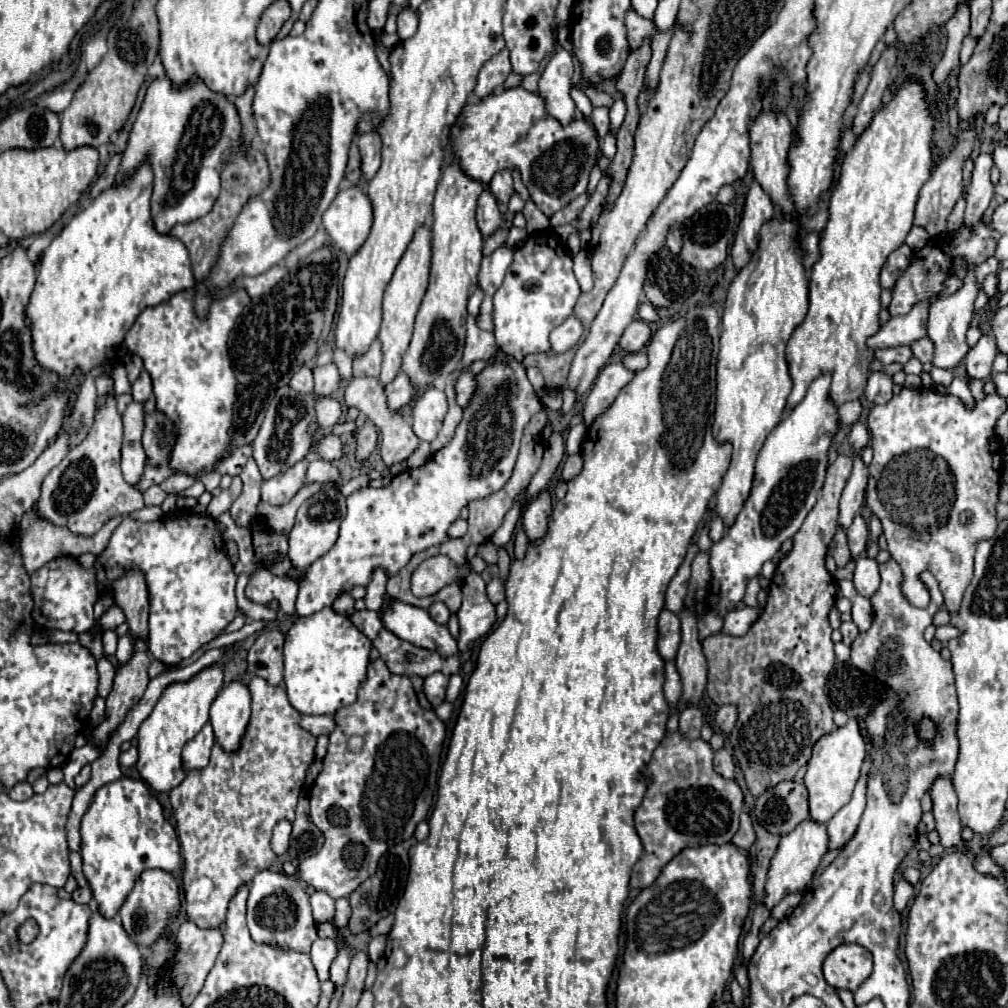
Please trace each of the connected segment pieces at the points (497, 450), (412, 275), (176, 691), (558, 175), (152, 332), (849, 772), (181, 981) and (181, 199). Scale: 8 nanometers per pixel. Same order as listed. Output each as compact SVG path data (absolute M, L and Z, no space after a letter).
M508 354L500 362L504 364L496 364L496 358L492 358L488 364L494 366L486 366L478 374L478 390L448 446L438 450L424 466L404 470L392 478L390 486L362 488L348 496L348 512L340 524L336 544L300 580L298 616L310 616L324 606L332 606L338 594L354 586L366 586L376 566L382 566L388 576L396 574L412 554L446 542L448 526L470 500L486 498L508 482L524 426L532 414L542 410L542 404L526 378L524 366L512 362Z
M422 226L416 230L414 240L410 242L406 254L402 256L390 284L386 286L384 292L384 320L382 328L378 332L378 340L382 342L382 370L380 370L380 382L388 386L396 374L400 372L402 366L402 356L408 350L408 344L412 340L412 328L414 328L414 318L420 308L422 296L428 286L428 272L430 272L430 228Z
M214 662L214 666L206 666L206 670L198 672L194 678L186 682L172 682L162 692L150 716L140 724L138 730L138 772L144 782L150 784L156 792L170 792L184 778L182 770L182 748L184 744L196 736L196 732L208 722L208 710L212 700L216 698L224 680L224 662Z
M520 86L468 104L460 114L460 124L452 128L450 138L462 170L482 184L488 184L494 172L520 170L530 198L548 218L586 192L588 174L598 162L600 152L600 138L586 116L576 114L562 126L556 118L550 118L546 100L538 92L528 92Z
M192 290L174 294L168 302L146 308L126 334L126 346L140 356L154 382L158 410L178 426L178 442L170 466L184 474L210 472L220 458L226 458L228 430L232 426L232 404L237 400L237 379L228 356L228 334L250 296L236 290L218 302L210 320L198 320L192 310Z
M850 718L846 726L824 734L812 748L812 758L808 760L808 772L804 784L810 794L810 818L816 822L828 822L844 804L850 802L854 784L860 776L862 762L866 758L866 742L860 734L858 720Z
M186 920L186 922L180 926L180 930L176 932L176 944L178 944L180 952L178 952L176 964L174 964L174 968L172 968L172 978L174 978L176 984L180 986L180 996L182 996L182 1002L184 1002L186 1006L192 1004L192 1000L194 1000L196 994L200 992L200 988L202 988L202 984L204 984L208 972L212 970L212 966L214 966L214 962L216 962L218 950L222 948L222 942L224 942L224 938L222 938L222 926L224 926L224 924L216 926L214 930L202 930L202 928L198 928L198 926L194 926L194 922Z
M168 78L154 80L148 86L146 98L144 98L138 118L134 122L134 128L132 128L132 134L128 140L128 148L122 156L122 164L116 174L116 186L126 182L130 176L134 176L142 164L150 164L152 172L154 172L154 192L152 192L152 200L150 200L154 228L160 234L168 234L172 230L172 226L178 222L182 222L182 224L194 222L194 220L206 216L210 212L214 200L218 198L222 152L228 146L238 144L240 128L242 126L240 126L234 104L226 96L208 90L200 80L184 86L182 90L172 90L172 84Z

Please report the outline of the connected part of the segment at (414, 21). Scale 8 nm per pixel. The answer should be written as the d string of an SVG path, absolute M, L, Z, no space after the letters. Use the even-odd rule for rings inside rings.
M404 8L398 14L398 36L400 40L408 40L416 34L418 28L418 10L416 8Z

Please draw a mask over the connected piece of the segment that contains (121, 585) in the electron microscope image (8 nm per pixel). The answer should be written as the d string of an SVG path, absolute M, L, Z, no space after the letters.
M126 570L126 574L114 580L112 590L116 604L126 614L132 638L146 638L150 616L150 590L146 590L146 578L142 578L142 572Z

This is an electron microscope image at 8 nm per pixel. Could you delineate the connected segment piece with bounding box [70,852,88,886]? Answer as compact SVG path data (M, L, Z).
M70 852L70 864L72 864L72 874L74 874L76 880L78 880L78 886L86 886L88 882L86 882L84 872L82 872L82 856Z

